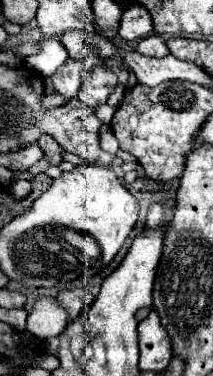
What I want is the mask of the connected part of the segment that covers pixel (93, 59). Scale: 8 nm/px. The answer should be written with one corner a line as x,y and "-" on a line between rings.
87,53
87,57
83,57
83,61
73,61
67,59
67,63
53,75
49,77
57,89
59,95
63,95
65,99
75,99
77,91
79,91
79,83
81,83
81,73
101,65
97,59
97,53

